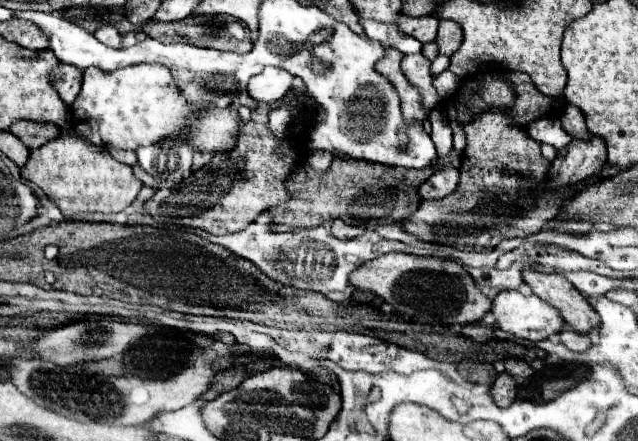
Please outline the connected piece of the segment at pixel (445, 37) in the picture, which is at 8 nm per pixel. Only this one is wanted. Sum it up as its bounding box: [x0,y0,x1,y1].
[436,19,462,57]

